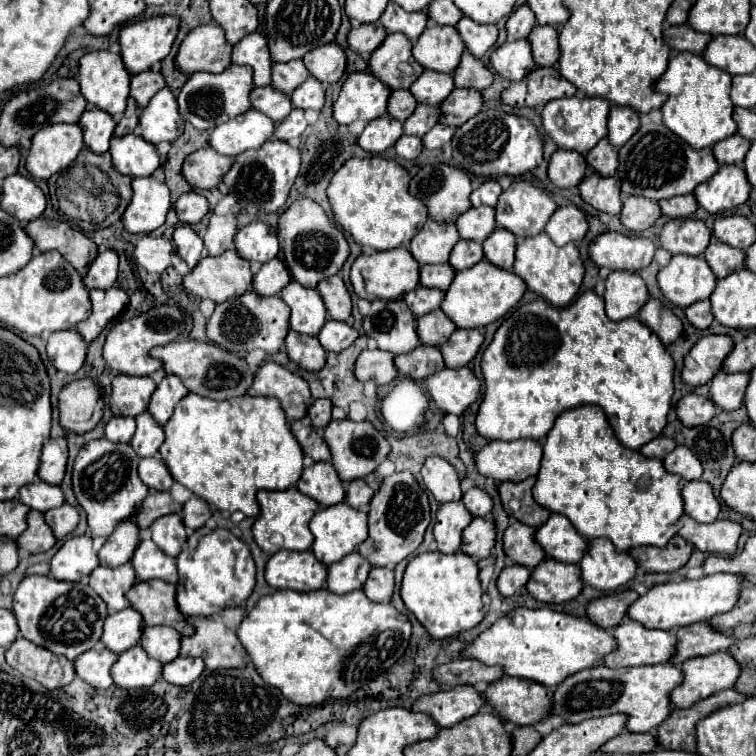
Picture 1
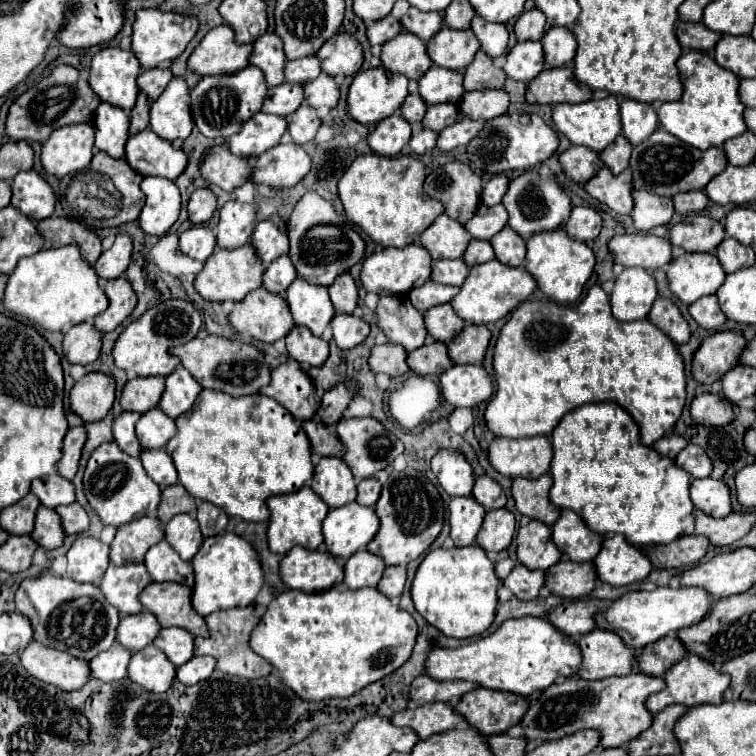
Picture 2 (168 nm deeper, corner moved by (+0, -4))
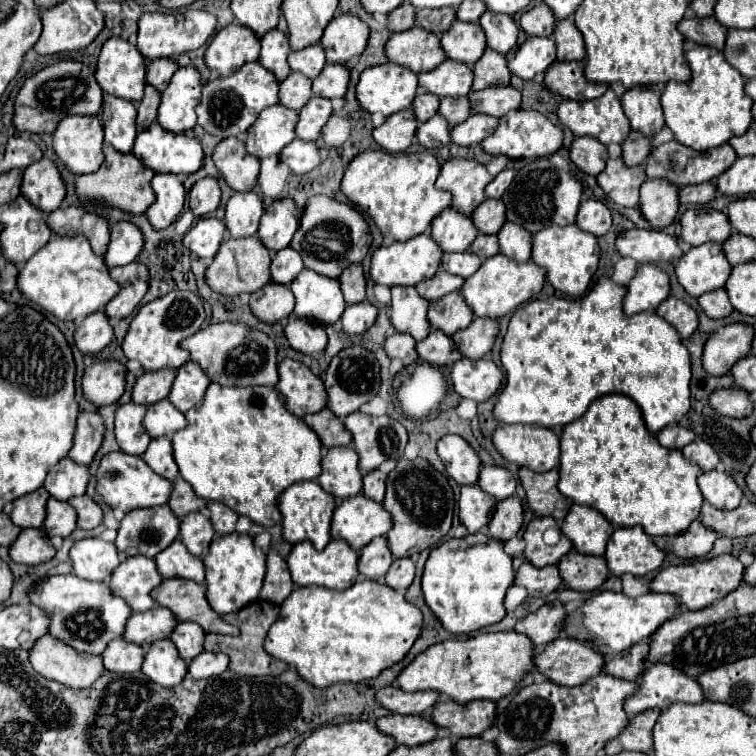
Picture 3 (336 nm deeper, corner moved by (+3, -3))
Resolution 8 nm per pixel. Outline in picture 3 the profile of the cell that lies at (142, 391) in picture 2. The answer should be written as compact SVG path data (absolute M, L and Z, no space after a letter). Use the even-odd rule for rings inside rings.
M159 370L145 372L137 378L133 388L133 402L137 404L153 404L169 396L171 384L175 380L175 370Z

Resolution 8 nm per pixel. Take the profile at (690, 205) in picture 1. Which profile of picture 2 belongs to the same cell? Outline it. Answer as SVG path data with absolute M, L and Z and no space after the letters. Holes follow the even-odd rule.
M692 191L692 193L680 193L674 199L674 211L676 213L698 213L706 207L708 197L704 191Z

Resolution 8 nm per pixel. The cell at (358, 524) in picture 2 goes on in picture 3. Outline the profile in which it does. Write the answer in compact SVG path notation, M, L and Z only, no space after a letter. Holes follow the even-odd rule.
M357 494L339 502L333 514L331 534L333 538L347 540L351 548L361 550L373 538L385 536L393 528L391 514L383 504Z

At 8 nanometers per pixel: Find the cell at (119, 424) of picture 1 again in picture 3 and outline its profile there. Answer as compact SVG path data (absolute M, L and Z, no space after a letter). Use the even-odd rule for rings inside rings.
M135 402L119 406L115 412L115 436L121 450L127 454L141 456L151 442L151 436L143 428L145 412L147 412L147 406L141 406Z

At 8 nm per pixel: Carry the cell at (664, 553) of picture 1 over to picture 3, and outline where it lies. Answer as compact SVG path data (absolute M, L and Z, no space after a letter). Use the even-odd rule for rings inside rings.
M695 520L691 524L691 530L685 530L683 534L667 540L669 544L663 544L665 540L659 540L659 542L661 542L661 548L671 550L679 558L699 558L711 552L715 540L717 540L717 534Z

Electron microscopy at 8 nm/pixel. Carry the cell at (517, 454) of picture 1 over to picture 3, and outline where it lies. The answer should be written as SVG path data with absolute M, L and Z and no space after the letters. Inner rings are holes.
M501 424L493 432L493 444L511 462L549 472L559 466L559 434L537 424Z

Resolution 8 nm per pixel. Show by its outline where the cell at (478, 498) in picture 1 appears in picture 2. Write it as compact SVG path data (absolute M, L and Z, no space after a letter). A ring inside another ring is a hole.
M478 477L476 485L472 489L472 497L476 497L476 501L486 509L502 509L506 505L506 495L500 489L500 485L496 481L492 481L490 477Z

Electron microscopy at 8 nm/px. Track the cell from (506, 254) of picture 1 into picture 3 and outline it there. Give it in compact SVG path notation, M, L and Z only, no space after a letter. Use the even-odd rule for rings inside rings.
M505 222L499 236L499 246L501 252L517 262L527 262L531 258L531 250L533 250L533 236L527 228L513 224L513 222Z

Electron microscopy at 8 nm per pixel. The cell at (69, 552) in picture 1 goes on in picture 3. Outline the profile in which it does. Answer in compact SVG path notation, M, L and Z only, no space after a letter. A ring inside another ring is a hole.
M85 538L85 540L75 542L75 546L71 548L71 560L73 560L73 574L77 574L85 580L101 580L101 582L109 580L113 570L121 564L115 544L105 542L103 538Z

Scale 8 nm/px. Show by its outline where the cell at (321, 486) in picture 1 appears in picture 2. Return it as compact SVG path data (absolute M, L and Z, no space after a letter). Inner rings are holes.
M322 457L314 467L310 487L330 507L342 507L356 499L356 481L352 471L342 465L340 457Z

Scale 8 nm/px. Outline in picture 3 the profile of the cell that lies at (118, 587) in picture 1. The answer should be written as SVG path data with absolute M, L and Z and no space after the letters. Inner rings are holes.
M129 556L125 562L119 564L119 568L115 568L109 586L113 588L113 592L117 596L121 596L123 600L127 600L133 608L133 612L145 612L149 608L153 608L155 600L151 598L151 590L157 588L163 582L163 576L157 572L157 564L153 558L147 556Z

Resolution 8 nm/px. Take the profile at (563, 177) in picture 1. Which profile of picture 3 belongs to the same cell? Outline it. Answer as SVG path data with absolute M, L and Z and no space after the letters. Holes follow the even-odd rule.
M575 138L571 144L571 160L579 170L597 176L605 168L607 148L597 138Z

